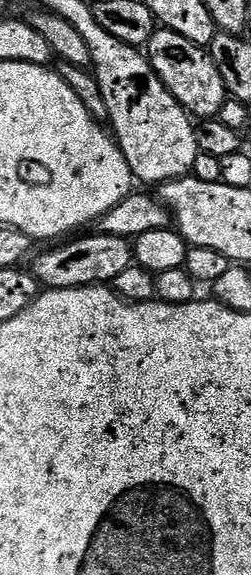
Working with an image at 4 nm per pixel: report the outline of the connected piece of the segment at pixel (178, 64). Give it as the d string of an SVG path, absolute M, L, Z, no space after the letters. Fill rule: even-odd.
M158 28L147 46L147 56L159 79L175 95L175 99L197 119L213 119L227 102L223 75L213 62L208 48L196 45L190 39L168 28Z

